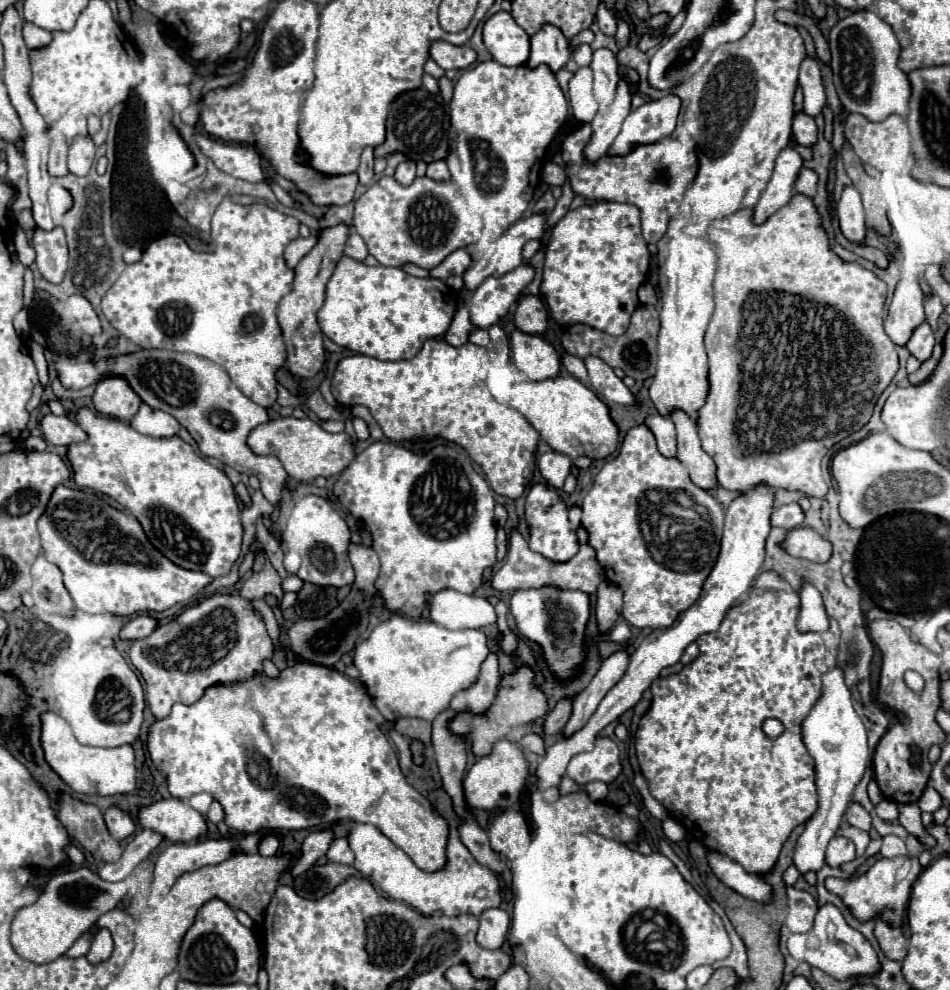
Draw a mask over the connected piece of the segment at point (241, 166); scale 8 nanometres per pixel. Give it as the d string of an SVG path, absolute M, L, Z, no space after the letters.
M198 134L196 142L198 142L200 150L208 158L212 158L216 168L222 170L224 174L230 174L230 176L246 180L246 182L264 180L260 156L252 148L246 148L240 144L224 144L224 142L218 142L204 134Z

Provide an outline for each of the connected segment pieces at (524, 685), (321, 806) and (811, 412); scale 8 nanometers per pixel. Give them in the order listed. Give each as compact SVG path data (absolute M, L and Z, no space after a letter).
M518 664L510 674L500 678L500 686L496 692L494 702L482 714L474 714L470 710L458 712L454 718L448 720L448 730L454 736L462 736L468 740L468 748L474 756L486 756L492 752L492 746L502 740L512 726L534 722L548 714L548 698L546 694L534 684L534 670L528 664Z
M300 662L296 666L290 666L286 670L280 672L278 678L268 678L266 674L256 676L252 680L234 684L234 686L212 686L210 690L206 690L206 694L194 702L192 706L184 706L184 704L174 704L172 712L168 718L154 722L154 726L150 728L150 736L148 736L148 750L152 756L152 762L160 768L162 774L166 774L166 782L168 782L168 792L178 798L178 800L188 800L190 796L198 794L198 792L210 792L216 800L220 800L224 812L226 812L226 824L242 834L256 834L256 832L278 832L278 830L300 830L300 828L322 828L328 826L334 820L352 820L352 822L366 822L366 824L374 824L384 836L388 836L396 846L400 846L402 850L406 850L406 854L414 860L414 864L424 870L424 872L438 872L444 870L446 866L446 842L450 836L450 826L448 822L436 812L436 808L432 806L432 802L428 798L424 798L422 794L418 794L412 786L406 784L404 774L400 770L398 758L386 738L384 732L384 718L382 714L372 706L368 694L364 692L364 688L360 686L360 682L346 678L344 674L340 674L338 670L330 668L330 666L318 666L318 664L310 664L310 662Z
M794 194L794 198L792 198L782 210L778 210L776 214L772 214L772 216L770 216L764 224L760 224L760 226L752 224L752 210L740 210L740 212L728 216L728 218L714 218L714 220L709 218L710 228L707 227L707 221L705 221L704 218L692 218L690 210L692 210L690 206L688 206L688 208L682 208L681 200L680 210L676 216L670 219L670 226L680 226L684 234L688 234L688 236L696 236L696 238L704 238L704 240L712 242L714 248L716 248L716 254L718 254L718 268L716 268L716 278L714 278L714 302L716 302L716 308L714 308L714 314L712 314L712 318L710 318L710 324L708 324L708 330L706 330L706 336L704 336L704 346L706 346L708 366L710 366L710 374L708 374L708 380L710 380L710 394L708 394L706 404L704 404L704 406L700 408L700 412L698 412L698 436L700 436L700 440L702 440L702 448L712 456L712 460L714 460L714 464L716 464L716 468L718 468L718 470L716 470L718 484L720 484L722 488L726 488L726 490L734 490L734 492L744 492L744 490L754 488L754 486L758 486L758 484L766 484L766 486L770 486L770 488L800 490L800 492L806 494L806 496L822 498L822 496L826 494L826 490L828 490L826 482L822 480L822 470L820 470L820 460L822 460L822 456L828 452L828 448L832 448L836 442L840 442L842 438L850 436L852 432L860 430L860 428L870 420L878 396L884 392L884 388L890 384L890 380L894 378L894 374L896 374L896 370L898 370L896 346L890 342L890 338L886 336L886 332L884 332L884 328L882 328L882 322L884 322L884 302L886 302L886 284L884 284L882 280L878 280L870 270L864 270L862 266L858 266L858 264L854 264L854 262L842 262L842 260L830 250L828 236L826 236L824 230L820 228L820 216L818 216L818 212L816 212L816 208L814 208L814 204L812 204L812 198L808 198L808 196L804 196L804 194Z

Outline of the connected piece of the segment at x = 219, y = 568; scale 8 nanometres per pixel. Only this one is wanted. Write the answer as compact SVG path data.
M82 406L76 412L76 424L88 434L84 442L70 444L66 452L66 460L70 462L72 478L78 484L78 488L102 492L114 498L118 504L122 504L142 524L150 544L168 560L172 560L176 566L204 572L212 578L230 572L232 564L240 554L242 524L240 524L240 504L234 486L220 468L200 458L192 450L192 446L180 440L178 436L172 438L144 436L126 422L96 414L88 406Z

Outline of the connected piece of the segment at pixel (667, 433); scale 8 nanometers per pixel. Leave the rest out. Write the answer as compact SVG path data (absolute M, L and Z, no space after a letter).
M654 414L654 416L646 418L646 426L654 432L660 454L666 456L666 458L674 458L676 456L676 428L674 428L674 422L670 422L670 418L662 418L660 414Z

